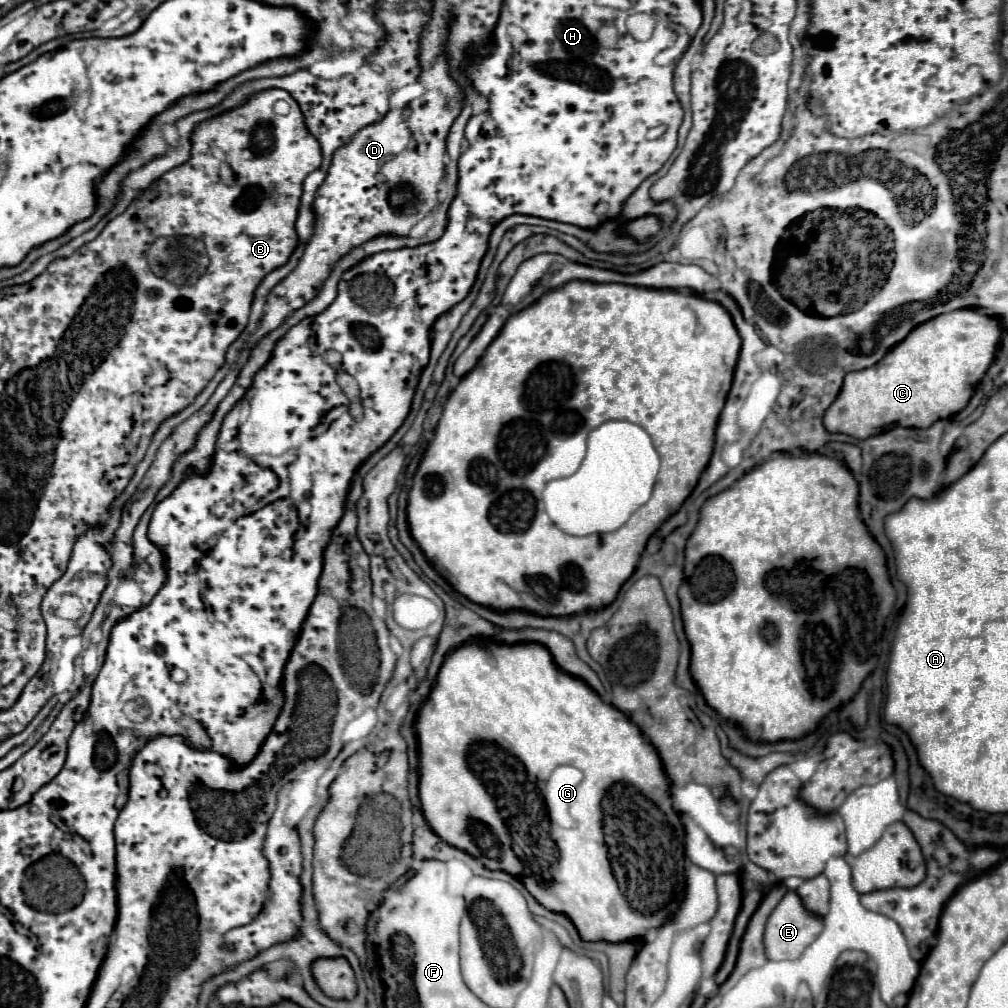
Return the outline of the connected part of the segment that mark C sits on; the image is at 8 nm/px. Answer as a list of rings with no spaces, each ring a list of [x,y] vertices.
[[[959,309],[933,317],[929,323],[915,327],[901,343],[897,343],[879,363],[873,367],[847,373],[837,399],[831,403],[823,417],[823,425],[829,433],[845,433],[855,439],[867,439],[883,433],[889,427],[931,427],[939,419],[949,419],[967,407],[975,385],[991,365],[1003,329],[997,319],[975,313],[975,309]]]

